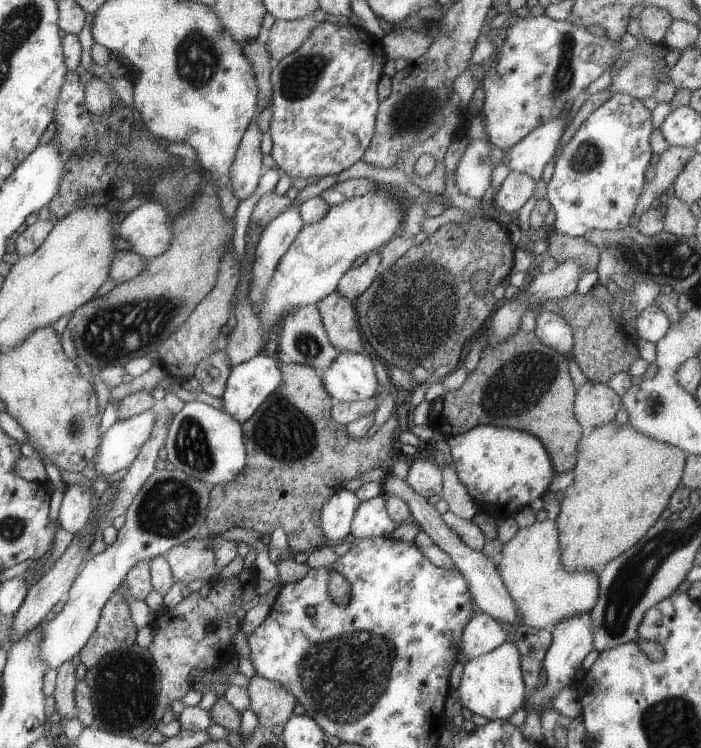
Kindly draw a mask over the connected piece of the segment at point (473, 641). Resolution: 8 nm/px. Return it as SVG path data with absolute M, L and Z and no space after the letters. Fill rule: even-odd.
M477 611L464 626L459 653L467 660L497 648L507 638L506 628L492 616Z

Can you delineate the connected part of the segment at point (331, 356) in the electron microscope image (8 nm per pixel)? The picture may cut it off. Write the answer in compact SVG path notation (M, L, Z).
M305 304L301 308L291 310L289 314L285 314L281 318L279 328L281 333L279 334L279 342L277 342L277 345L281 354L278 358L280 362L310 366L320 373L329 366L331 360L335 360L337 351L327 338L327 333L323 328L321 317L315 305Z

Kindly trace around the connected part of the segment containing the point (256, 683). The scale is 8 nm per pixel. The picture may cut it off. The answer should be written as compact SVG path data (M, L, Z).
M253 675L247 678L245 690L249 696L248 708L255 714L259 725L271 729L279 724L284 725L293 715L295 696L281 684Z

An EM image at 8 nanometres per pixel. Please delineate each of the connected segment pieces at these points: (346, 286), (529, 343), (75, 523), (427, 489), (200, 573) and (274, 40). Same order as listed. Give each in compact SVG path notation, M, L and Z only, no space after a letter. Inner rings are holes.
M377 251L367 252L365 261L360 266L349 267L341 276L336 286L337 294L350 303L355 300L375 280L379 272L379 262L380 256Z
M519 329L505 342L482 350L477 367L457 390L444 391L430 402L428 425L445 439L477 425L529 432L545 447L554 474L567 472L574 468L577 443L586 433L573 414L576 390L569 378L567 361L545 346L534 331Z
M76 483L65 486L57 513L59 526L65 532L74 535L83 524L87 523L93 496L91 488L88 489Z
M414 459L409 461L409 469L405 480L407 486L427 500L431 496L440 494L442 491L442 476L441 471L431 464L430 460Z
M175 545L163 556L171 568L173 580L191 582L204 580L207 584L216 576L214 549Z
M309 12L309 16L301 16L295 20L275 19L268 29L269 33L264 44L269 58L277 62L290 52L297 50L317 23L318 21L313 19L313 12Z

